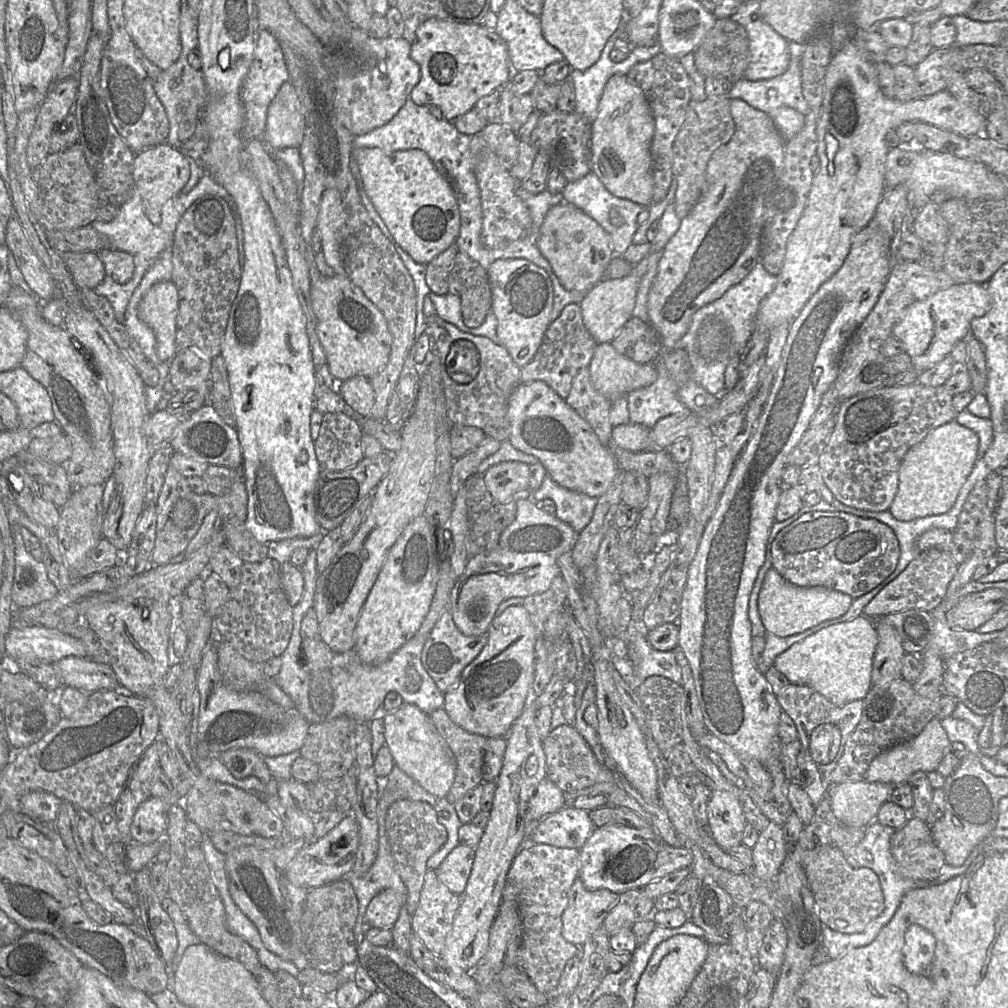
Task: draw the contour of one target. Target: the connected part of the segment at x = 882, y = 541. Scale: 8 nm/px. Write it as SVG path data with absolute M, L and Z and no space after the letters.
M815 511L803 514L783 528L771 544L772 568L797 587L825 587L859 598L895 570L900 546L894 531L875 519L845 512Z

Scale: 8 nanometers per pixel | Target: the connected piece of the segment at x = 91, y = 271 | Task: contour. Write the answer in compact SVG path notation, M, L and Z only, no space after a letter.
M94 252L60 253L79 289L97 287L105 277L103 262Z

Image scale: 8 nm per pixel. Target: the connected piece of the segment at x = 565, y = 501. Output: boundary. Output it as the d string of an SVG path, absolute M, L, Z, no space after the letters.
M548 475L541 486L531 493L531 498L535 502L553 500L556 504L555 517L570 525L577 533L590 523L597 503L597 498L564 488Z

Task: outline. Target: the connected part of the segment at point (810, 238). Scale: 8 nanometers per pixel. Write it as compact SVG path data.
M853 38L834 53L827 69L821 112L817 122L817 150L820 168L813 176L803 213L788 238L782 268L776 286L760 303L756 315L756 332L770 333L775 327L791 323L819 287L843 265L855 235L865 228L874 216L885 190L885 163L889 148L886 135L905 122L922 122L961 136L985 133L986 118L959 101L947 90L911 101L886 97L879 86L877 63L870 61Z

